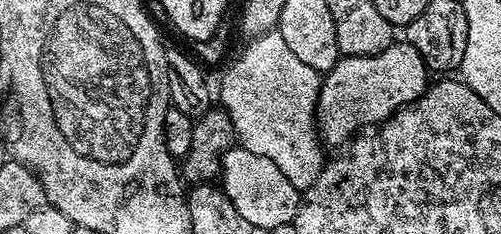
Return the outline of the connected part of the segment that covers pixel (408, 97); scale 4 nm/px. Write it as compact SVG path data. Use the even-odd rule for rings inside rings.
M396 41L375 55L347 55L339 58L338 64L325 72L318 94L316 122L321 142L327 148L341 148L359 129L369 128L390 118L395 111L426 92L426 75L426 62L420 53L416 53L414 46L405 41Z

